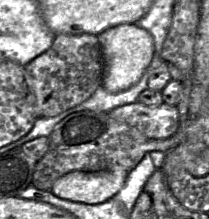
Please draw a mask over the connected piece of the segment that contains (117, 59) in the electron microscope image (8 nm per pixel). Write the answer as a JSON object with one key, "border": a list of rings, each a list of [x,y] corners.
{"border":[[[136,24],[111,27],[98,35],[104,60],[102,84],[108,92],[119,93],[135,85],[151,63],[154,54],[152,35]]]}

